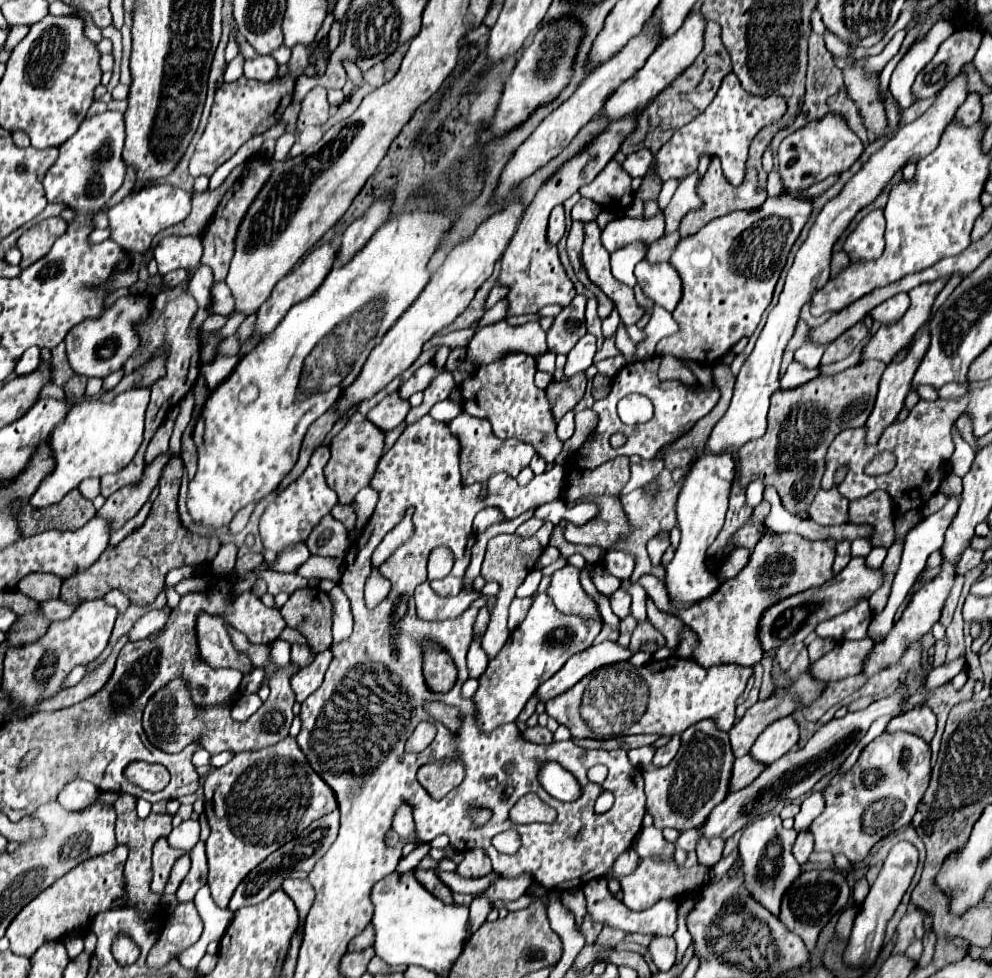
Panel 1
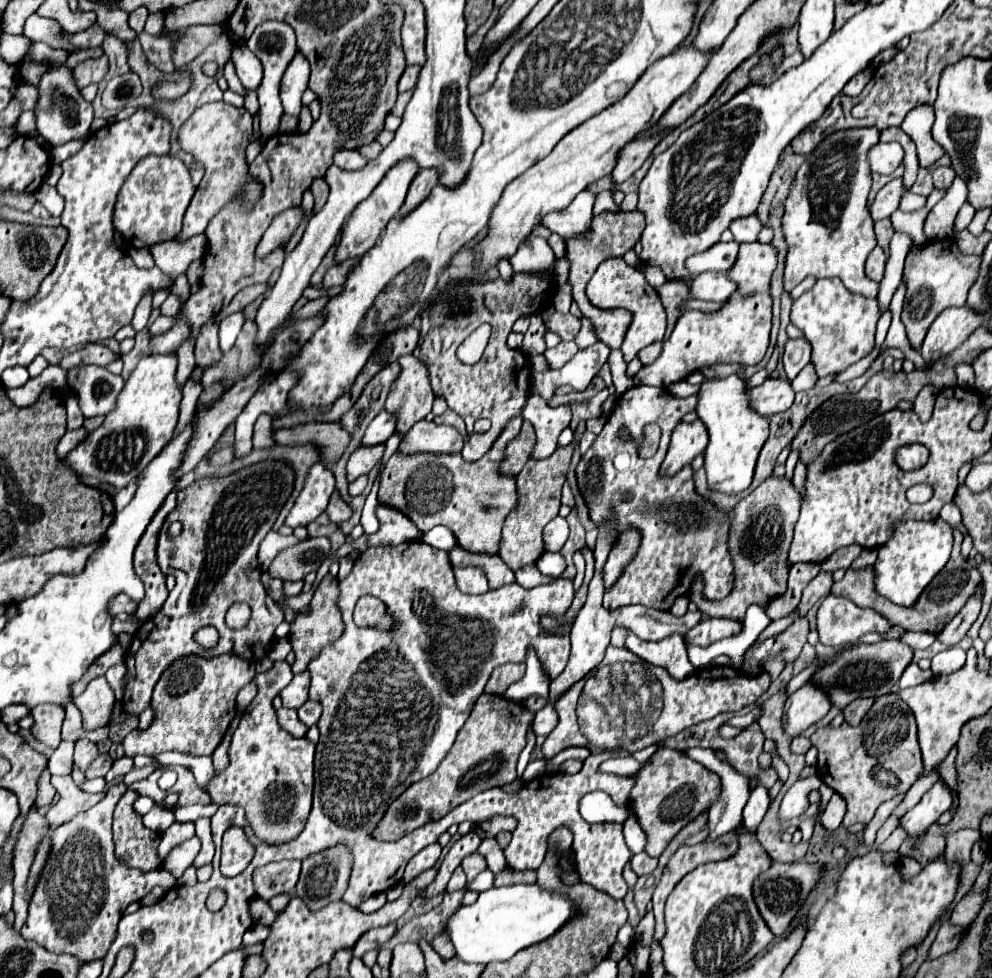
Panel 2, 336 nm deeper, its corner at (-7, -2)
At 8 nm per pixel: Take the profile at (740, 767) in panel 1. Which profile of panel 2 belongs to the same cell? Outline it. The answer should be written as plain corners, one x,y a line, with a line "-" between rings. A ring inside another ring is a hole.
803,734
795,736
793,742
791,742
791,750
793,750
795,754
807,754
809,748
811,748
811,742
809,742
809,738
805,738

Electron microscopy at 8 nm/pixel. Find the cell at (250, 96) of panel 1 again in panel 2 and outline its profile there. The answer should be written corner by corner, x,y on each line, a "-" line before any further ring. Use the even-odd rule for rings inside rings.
225,102
205,104
193,112
193,116
181,126
179,130
179,144
185,152
193,154
195,160
203,162
205,176
185,212
183,228
179,236
175,236
177,242
189,240
191,236
203,234
207,224
213,220
213,216
235,198
237,192
245,196
245,202
255,202
261,186
247,182
247,162
245,162
245,148
249,144
249,138
253,134
253,118
245,108
233,108

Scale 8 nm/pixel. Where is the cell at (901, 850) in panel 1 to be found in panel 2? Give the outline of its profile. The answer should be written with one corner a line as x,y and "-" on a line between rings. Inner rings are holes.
939,778
933,784
933,788
929,788
925,792
921,802
903,816
901,826
909,832
909,836
917,836
917,834
925,832
925,828
935,824
937,818
951,808
951,802
953,802
953,798
951,798
951,790
949,790
947,782
943,778

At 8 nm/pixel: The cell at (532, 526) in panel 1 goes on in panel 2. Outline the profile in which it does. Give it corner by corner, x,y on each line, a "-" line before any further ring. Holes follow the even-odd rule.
557,516
543,528
543,552
559,552
569,536
567,520

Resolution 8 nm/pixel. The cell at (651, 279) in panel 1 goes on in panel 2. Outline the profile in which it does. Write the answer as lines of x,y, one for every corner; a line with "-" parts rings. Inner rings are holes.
703,272
693,280
689,296
697,300
721,302
727,300
735,292
735,288
737,284
729,280
727,272

